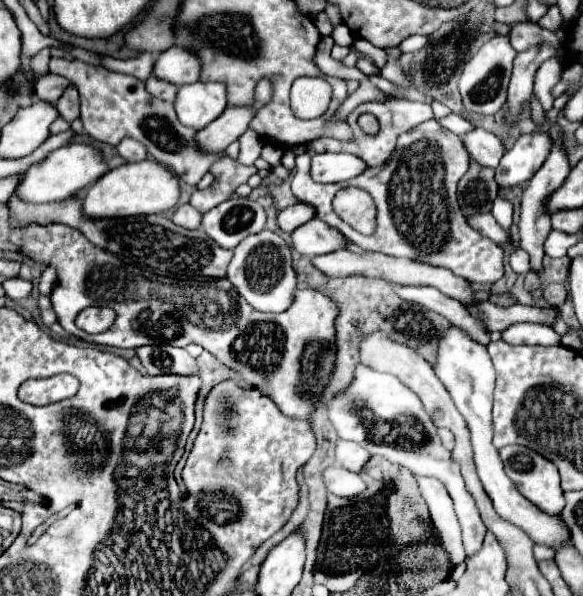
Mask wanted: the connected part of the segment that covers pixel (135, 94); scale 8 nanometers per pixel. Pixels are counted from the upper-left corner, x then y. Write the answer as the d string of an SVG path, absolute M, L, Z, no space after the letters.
M50 58L50 72L72 80L78 88L82 112L80 120L84 124L86 134L90 134L98 142L106 142L112 146L116 146L126 136L134 138L146 146L148 154L154 160L174 170L178 178L182 178L190 186L196 186L202 176L210 170L210 166L222 156L226 156L224 152L210 154L200 150L196 144L196 130L180 124L174 112L174 104L148 94L144 82L134 76L110 72L102 66L90 66L80 60L60 58Z

